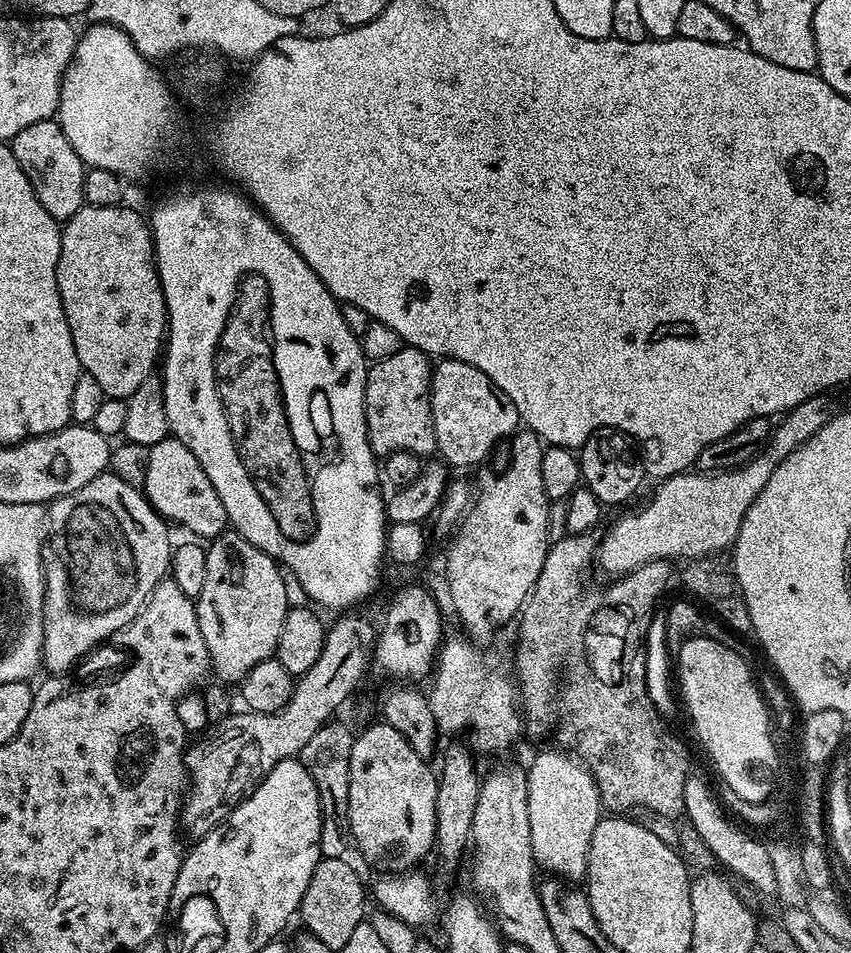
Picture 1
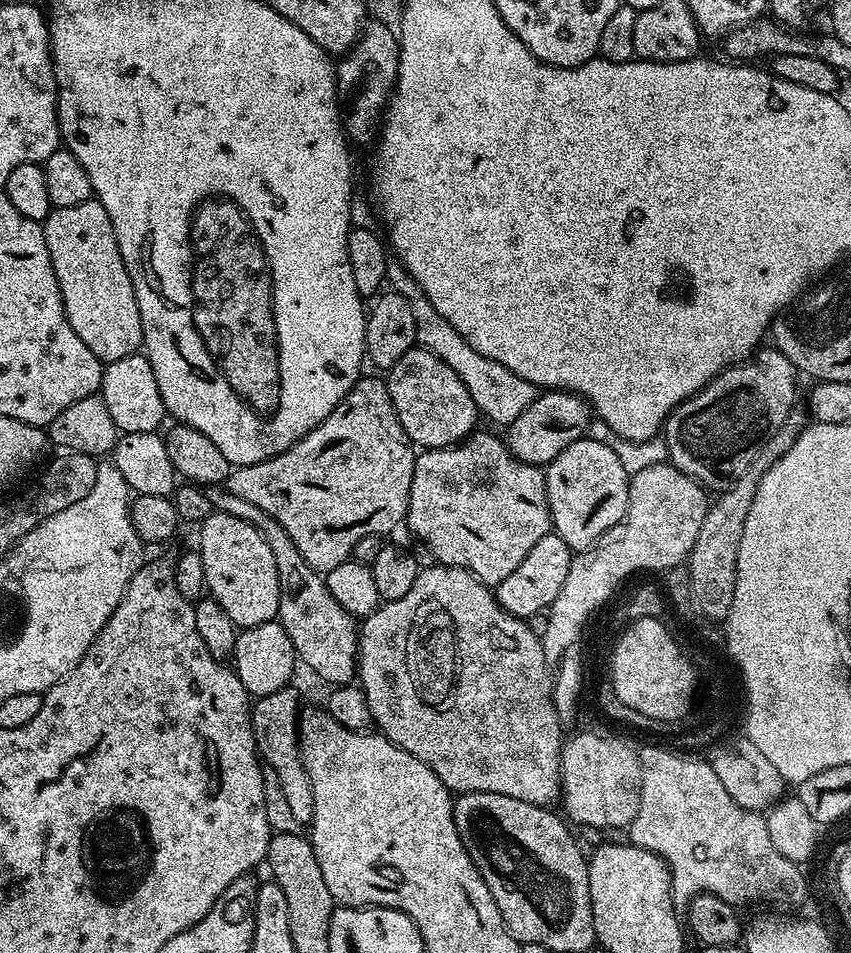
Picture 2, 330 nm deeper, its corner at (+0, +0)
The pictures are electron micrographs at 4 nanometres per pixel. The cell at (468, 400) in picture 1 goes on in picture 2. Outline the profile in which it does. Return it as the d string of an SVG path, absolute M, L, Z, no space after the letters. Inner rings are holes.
M419 346L406 350L406 354L402 354L402 358L398 358L398 362L394 362L394 366L387 369L386 383L390 402L398 414L398 422L402 422L402 430L417 449L449 448L452 444L463 442L477 431L478 411L465 383L446 362L442 362L430 350Z

